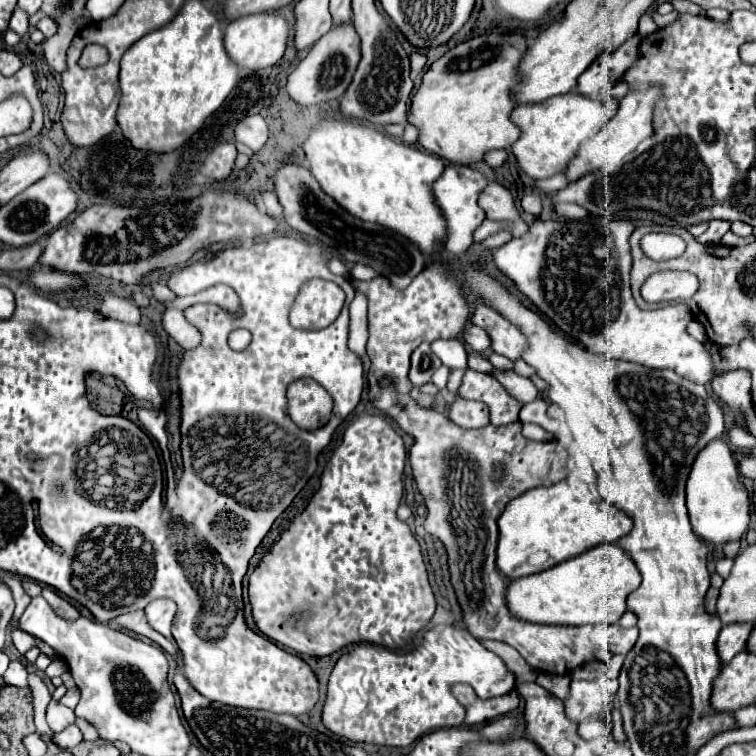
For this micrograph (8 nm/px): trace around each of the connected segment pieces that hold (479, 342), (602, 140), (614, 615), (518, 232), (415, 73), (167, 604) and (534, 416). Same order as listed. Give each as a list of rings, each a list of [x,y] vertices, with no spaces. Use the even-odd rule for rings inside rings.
[[[471,325],[471,327],[465,331],[465,337],[463,337],[463,339],[465,339],[465,343],[469,343],[471,349],[477,351],[477,353],[483,353],[485,349],[491,347],[489,335],[487,335],[481,327],[475,327],[475,325]]]
[[[645,89],[645,93],[627,93],[619,105],[619,111],[615,117],[611,117],[605,127],[585,141],[585,145],[579,147],[577,157],[567,167],[569,181],[575,181],[591,171],[597,169],[611,169],[619,159],[623,159],[627,153],[631,153],[645,137],[653,133],[653,105],[657,105],[657,97],[661,89]]]
[[[601,543],[547,571],[515,579],[509,587],[507,605],[517,619],[551,625],[617,623],[627,611],[627,595],[641,585],[637,565],[625,557],[617,543]]]
[[[489,183],[485,191],[479,195],[479,205],[487,213],[487,219],[499,221],[499,223],[509,223],[509,233],[513,237],[521,237],[527,233],[527,223],[521,219],[511,193],[497,183]]]
[[[413,53],[411,55],[411,79],[415,81],[419,75],[421,75],[421,71],[423,71],[423,67],[425,67],[425,63],[427,63],[427,59],[425,59],[425,55],[423,53]]]
[[[155,599],[145,607],[145,615],[149,625],[159,631],[161,635],[165,635],[169,641],[173,641],[171,637],[171,623],[175,617],[175,603],[169,599]]]
[[[539,397],[539,399],[523,405],[523,409],[521,409],[521,413],[519,413],[519,419],[521,419],[523,423],[541,425],[543,429],[555,433],[555,431],[559,429],[559,425],[557,425],[557,421],[555,421],[553,417],[547,415],[547,407],[549,407],[549,403]]]

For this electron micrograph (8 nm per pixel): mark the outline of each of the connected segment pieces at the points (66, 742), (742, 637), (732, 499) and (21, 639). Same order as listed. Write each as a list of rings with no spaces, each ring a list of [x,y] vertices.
[[[69,725],[69,727],[65,727],[61,733],[57,733],[57,735],[53,737],[53,741],[55,741],[61,749],[73,749],[73,747],[77,747],[77,745],[83,741],[83,737],[81,737],[81,731],[79,731],[77,725]]]
[[[733,623],[721,629],[719,639],[717,639],[717,651],[723,663],[729,663],[739,651],[747,647],[751,629],[753,629],[753,623]]]
[[[711,441],[695,459],[687,479],[687,510],[695,535],[711,545],[741,541],[751,523],[751,497],[743,485],[731,449],[721,441]]]
[[[13,631],[13,645],[17,647],[17,651],[23,655],[27,653],[31,647],[35,647],[35,639],[23,631]]]

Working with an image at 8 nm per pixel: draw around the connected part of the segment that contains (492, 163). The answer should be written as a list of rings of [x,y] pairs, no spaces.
[[[489,151],[483,161],[489,165],[489,167],[499,167],[503,165],[503,161],[507,159],[507,151]]]

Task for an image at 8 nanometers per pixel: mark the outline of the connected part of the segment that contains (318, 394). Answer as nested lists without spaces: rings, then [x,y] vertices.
[[[299,379],[289,387],[289,415],[301,429],[323,427],[329,411],[327,391],[313,379]]]

